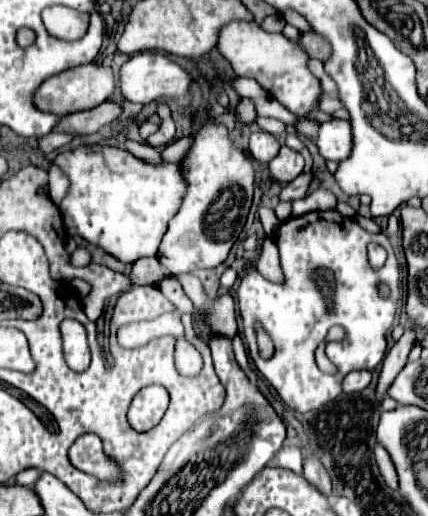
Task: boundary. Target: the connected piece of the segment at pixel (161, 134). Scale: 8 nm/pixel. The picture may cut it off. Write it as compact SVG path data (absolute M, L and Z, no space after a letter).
M158 104L158 116L160 116L160 128L146 138L146 142L152 148L160 148L160 146L168 144L174 138L174 132L176 132L174 120L170 116L170 108L166 104Z

